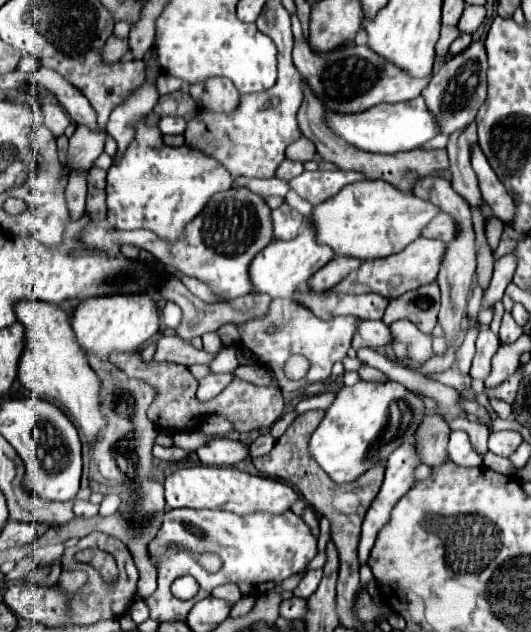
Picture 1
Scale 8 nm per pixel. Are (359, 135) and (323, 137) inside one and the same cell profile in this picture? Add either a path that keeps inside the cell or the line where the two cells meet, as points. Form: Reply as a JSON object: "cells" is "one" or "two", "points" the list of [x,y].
{"cells":"two","points":[[328,112],[327,126],[339,138],[346,140],[355,148],[359,148],[359,150],[374,152],[375,154],[396,154],[397,152],[412,150]]}

